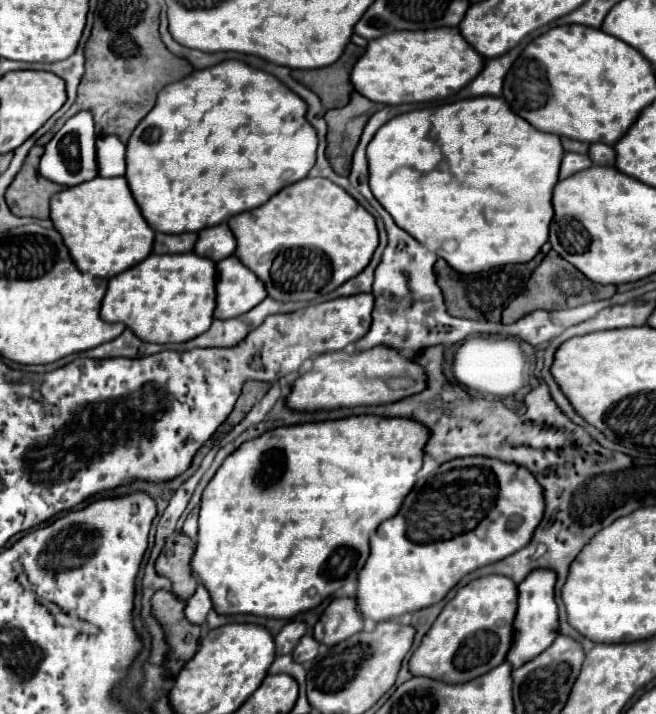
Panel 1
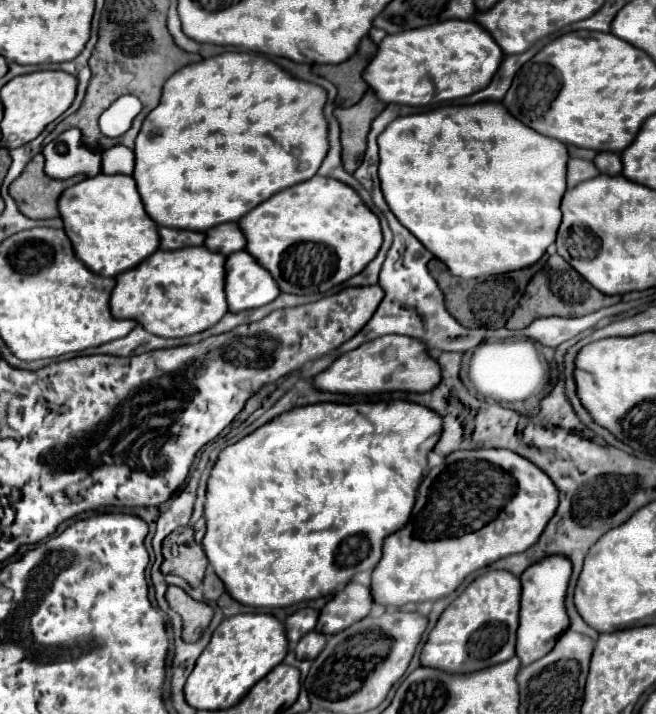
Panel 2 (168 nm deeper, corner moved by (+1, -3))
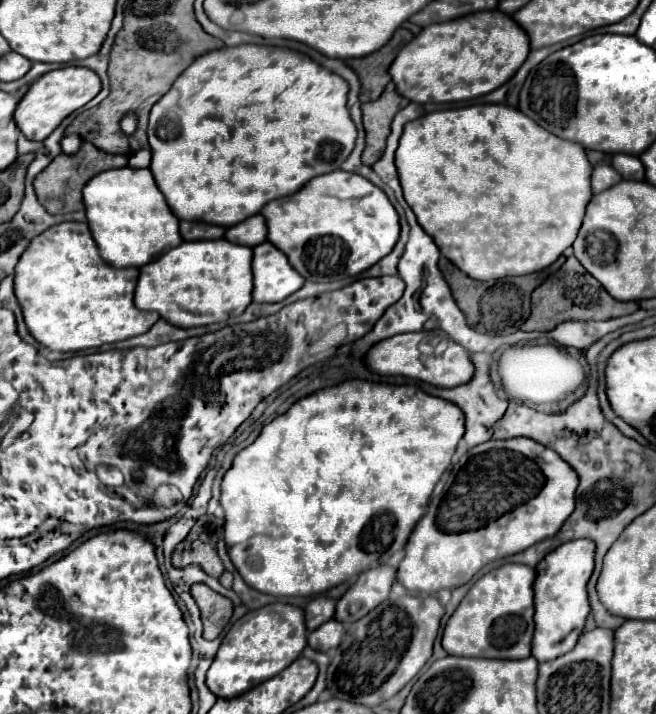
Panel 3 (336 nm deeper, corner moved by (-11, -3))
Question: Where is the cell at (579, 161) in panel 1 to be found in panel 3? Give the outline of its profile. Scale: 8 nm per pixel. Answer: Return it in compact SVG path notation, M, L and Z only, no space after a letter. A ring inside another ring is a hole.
M598 164L594 166L592 172L592 190L596 192L604 192L606 188L610 188L612 184L618 184L622 180L622 176L610 166L610 164Z

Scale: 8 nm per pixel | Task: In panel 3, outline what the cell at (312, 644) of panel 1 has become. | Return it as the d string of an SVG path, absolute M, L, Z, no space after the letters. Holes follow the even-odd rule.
M328 620L320 628L316 628L314 632L308 634L308 644L314 650L326 652L330 648L336 648L340 644L342 636L344 636L344 624L340 624L338 620Z

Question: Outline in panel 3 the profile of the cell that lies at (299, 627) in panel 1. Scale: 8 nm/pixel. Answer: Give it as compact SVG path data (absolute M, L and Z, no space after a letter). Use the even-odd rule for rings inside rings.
M318 596L314 600L310 600L304 608L306 612L306 626L308 632L312 632L314 628L318 628L320 624L324 624L326 620L330 620L334 616L334 608L336 608L336 600L328 598L328 596Z

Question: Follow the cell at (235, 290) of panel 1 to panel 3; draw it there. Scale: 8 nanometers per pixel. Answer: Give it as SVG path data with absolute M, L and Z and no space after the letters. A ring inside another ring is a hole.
M266 240L252 250L254 250L252 296L256 302L280 302L298 288L302 288L304 278L288 264L284 252L280 252L272 242Z

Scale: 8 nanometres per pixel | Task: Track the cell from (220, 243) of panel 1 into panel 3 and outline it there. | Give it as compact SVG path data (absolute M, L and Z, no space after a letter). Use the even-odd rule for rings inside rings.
M256 214L256 216L250 216L248 220L232 226L226 230L226 240L230 242L236 242L236 244L244 244L244 246L258 246L266 240L266 234L268 234L268 228L266 228L266 220L262 214Z

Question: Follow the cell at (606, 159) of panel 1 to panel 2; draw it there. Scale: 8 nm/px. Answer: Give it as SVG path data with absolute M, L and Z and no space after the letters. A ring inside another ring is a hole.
M598 152L594 158L594 164L596 168L600 168L602 174L616 176L622 172L622 160L620 160L620 154L616 152Z

